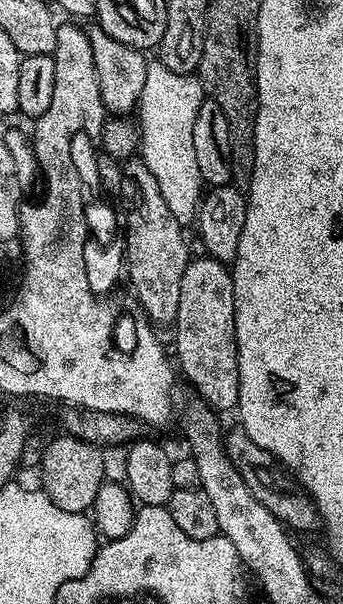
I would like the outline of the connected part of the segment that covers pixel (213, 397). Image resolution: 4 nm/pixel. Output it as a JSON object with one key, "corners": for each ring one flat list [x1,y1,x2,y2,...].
{"corners":[[205,255,197,259,190,259,189,264,183,270,183,282,179,282,179,310,177,311,177,319,175,321,175,329,177,328,177,360,179,372,189,379,189,384,202,396,204,403,208,407,216,410,218,413,224,414,225,411,236,409,237,399,239,398,239,362,237,361,237,339,235,338,235,294,233,293,233,274,226,265,221,264,218,260,214,260,212,256]]}

